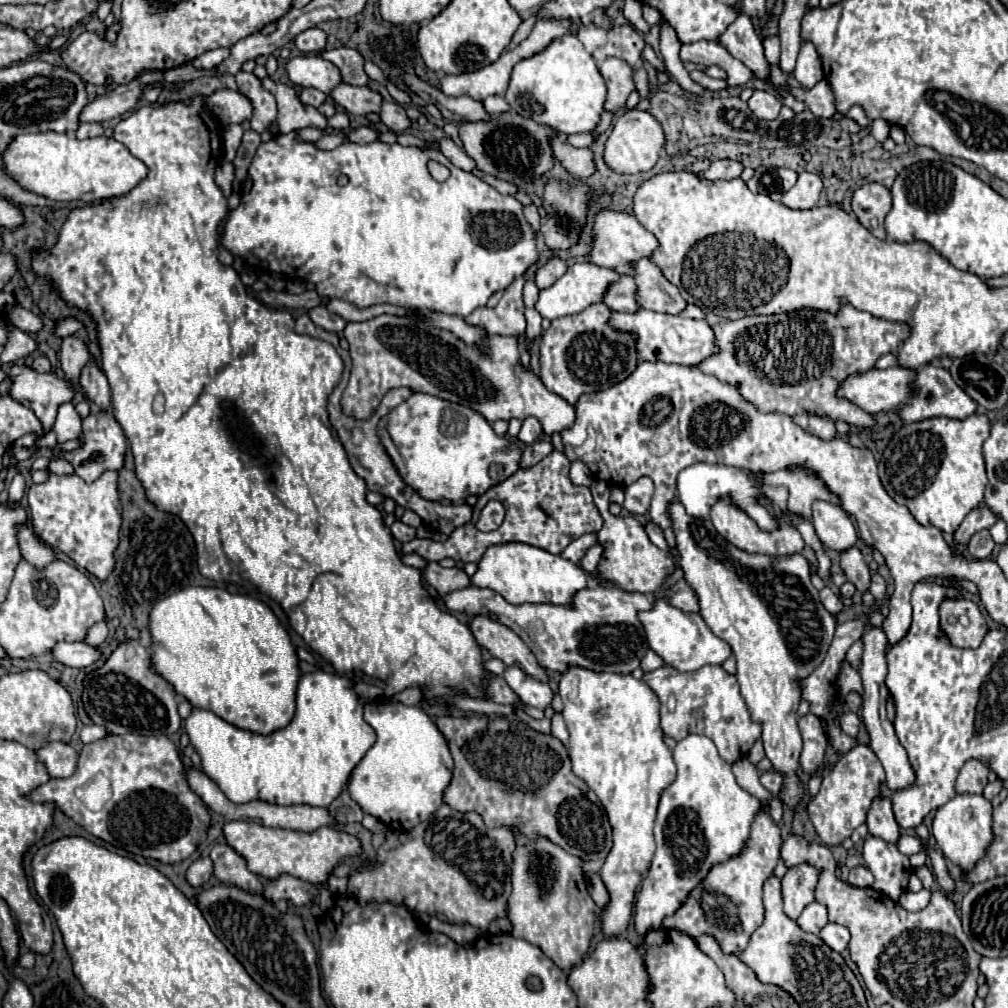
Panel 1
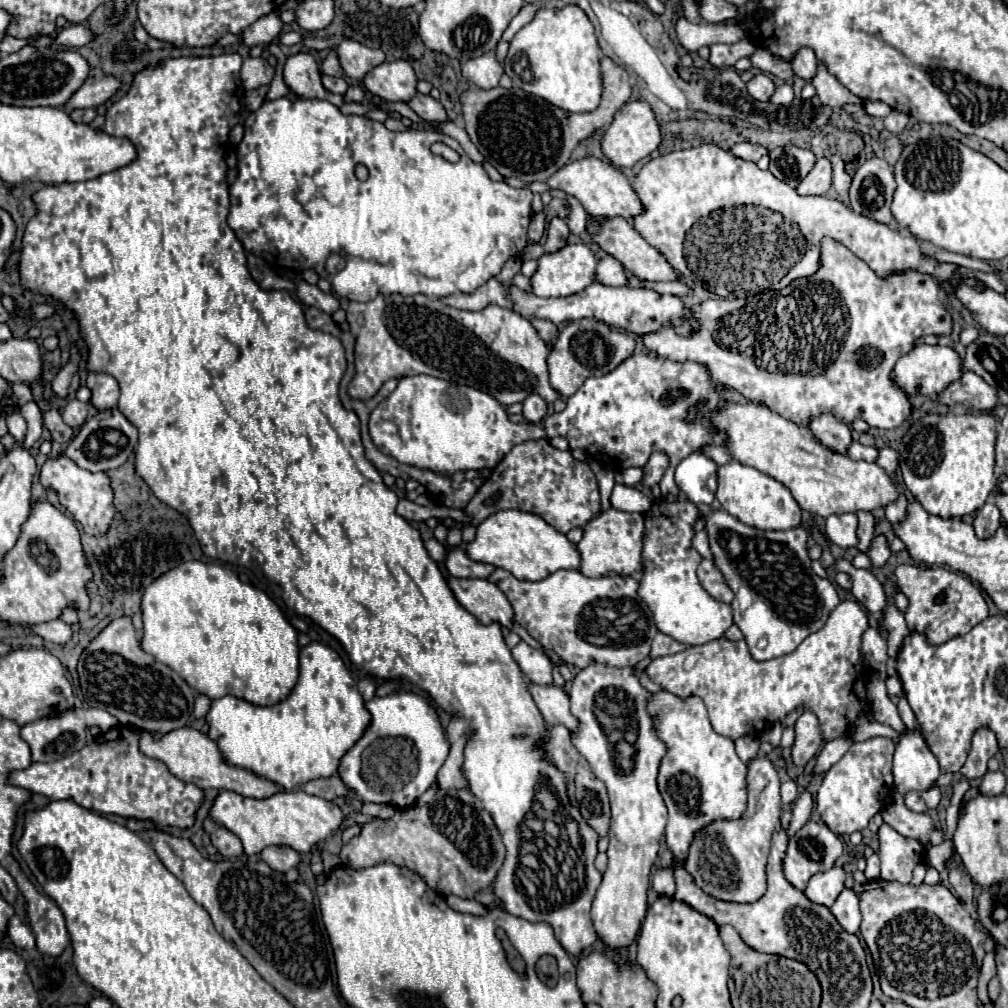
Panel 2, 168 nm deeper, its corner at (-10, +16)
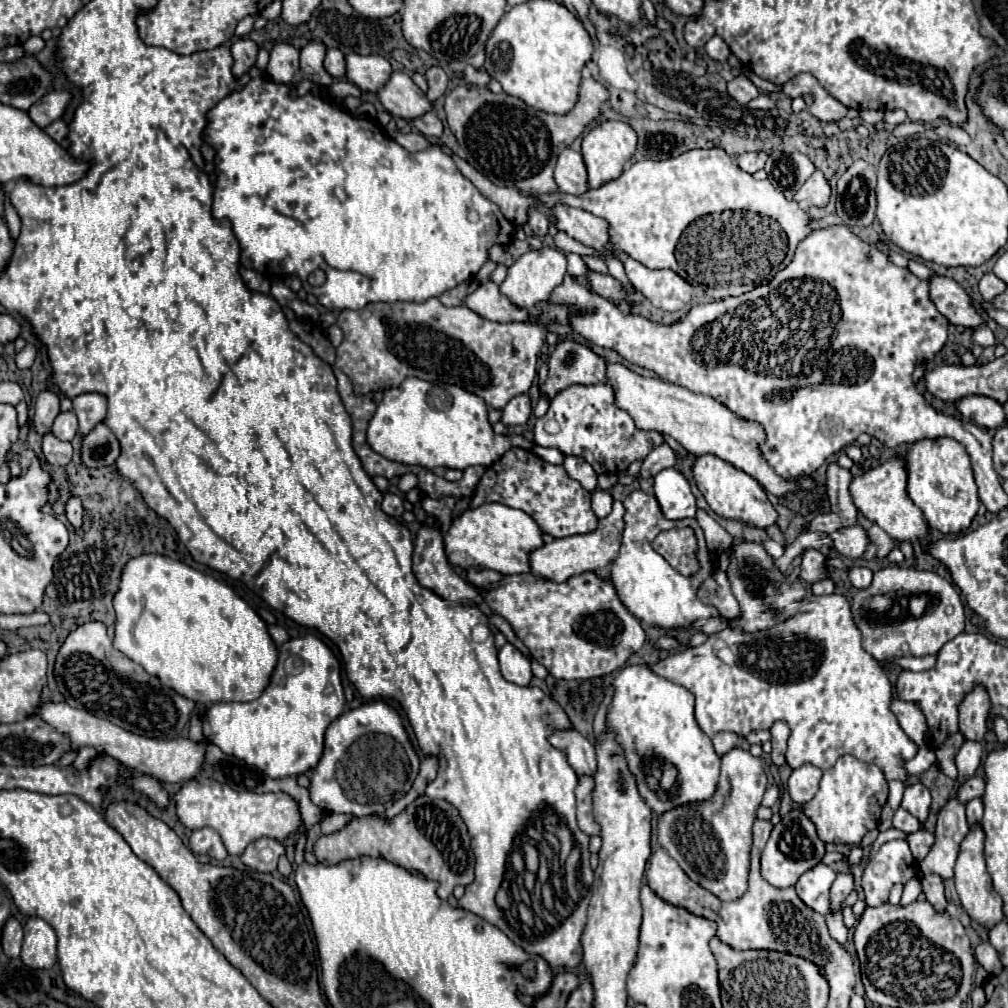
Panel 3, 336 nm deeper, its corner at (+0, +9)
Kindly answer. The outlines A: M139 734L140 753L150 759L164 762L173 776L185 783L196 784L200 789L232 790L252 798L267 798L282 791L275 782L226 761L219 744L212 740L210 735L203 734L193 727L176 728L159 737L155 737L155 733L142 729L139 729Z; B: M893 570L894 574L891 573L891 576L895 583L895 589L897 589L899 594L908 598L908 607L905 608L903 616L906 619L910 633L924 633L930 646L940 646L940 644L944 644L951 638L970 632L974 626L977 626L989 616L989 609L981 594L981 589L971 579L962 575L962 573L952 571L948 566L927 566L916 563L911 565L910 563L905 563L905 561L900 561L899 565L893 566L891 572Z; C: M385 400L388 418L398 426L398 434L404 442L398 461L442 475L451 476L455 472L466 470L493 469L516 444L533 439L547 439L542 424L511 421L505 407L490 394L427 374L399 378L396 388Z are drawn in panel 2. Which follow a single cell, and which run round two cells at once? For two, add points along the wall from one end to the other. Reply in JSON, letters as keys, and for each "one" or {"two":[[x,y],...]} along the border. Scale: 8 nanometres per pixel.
{"A":"one","B":"one","C":"one"}

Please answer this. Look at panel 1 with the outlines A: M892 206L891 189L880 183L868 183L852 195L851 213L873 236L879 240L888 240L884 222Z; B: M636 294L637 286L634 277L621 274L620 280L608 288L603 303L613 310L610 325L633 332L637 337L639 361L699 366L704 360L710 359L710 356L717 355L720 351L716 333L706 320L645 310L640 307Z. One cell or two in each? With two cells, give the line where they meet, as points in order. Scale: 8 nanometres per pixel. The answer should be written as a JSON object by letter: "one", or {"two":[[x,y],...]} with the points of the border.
{"A":"one","B":{"two":[[640,308],[632,313],[613,311]]}}

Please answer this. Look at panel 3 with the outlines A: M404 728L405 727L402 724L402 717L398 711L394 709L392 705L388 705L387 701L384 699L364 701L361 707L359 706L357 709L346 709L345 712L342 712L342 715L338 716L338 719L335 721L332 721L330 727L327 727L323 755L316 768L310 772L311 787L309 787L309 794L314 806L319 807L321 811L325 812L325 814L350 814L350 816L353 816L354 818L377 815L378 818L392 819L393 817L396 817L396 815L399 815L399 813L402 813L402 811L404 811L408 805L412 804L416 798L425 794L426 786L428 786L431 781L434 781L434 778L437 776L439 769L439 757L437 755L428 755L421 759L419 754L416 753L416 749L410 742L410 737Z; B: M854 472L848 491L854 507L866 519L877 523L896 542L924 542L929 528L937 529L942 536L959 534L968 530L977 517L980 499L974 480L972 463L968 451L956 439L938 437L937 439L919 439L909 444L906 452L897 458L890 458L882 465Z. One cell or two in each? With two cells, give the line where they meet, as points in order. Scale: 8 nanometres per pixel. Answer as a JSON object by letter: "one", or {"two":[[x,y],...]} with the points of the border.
{"A":{"two":[[422,759],[411,787],[396,801],[376,814]]},"B":{"two":[[902,455],[903,466],[906,472],[907,497],[921,512],[923,519],[929,527]]}}

